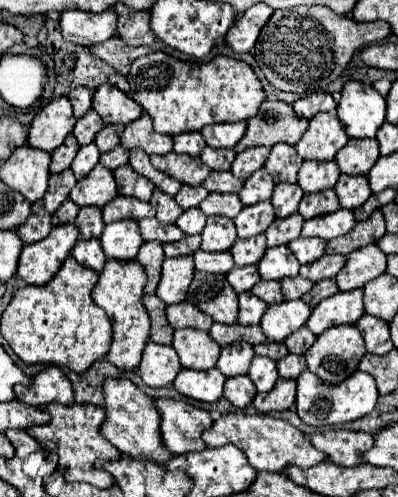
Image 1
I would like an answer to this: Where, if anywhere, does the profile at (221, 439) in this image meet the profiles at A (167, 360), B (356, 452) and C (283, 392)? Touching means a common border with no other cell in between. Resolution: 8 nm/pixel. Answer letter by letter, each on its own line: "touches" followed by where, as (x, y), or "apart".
A: apart
B: touches (317, 448)
C: touches (266, 413)

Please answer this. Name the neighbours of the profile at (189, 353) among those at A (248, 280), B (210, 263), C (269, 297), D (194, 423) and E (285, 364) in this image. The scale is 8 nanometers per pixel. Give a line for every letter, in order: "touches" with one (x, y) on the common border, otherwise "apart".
A: apart
B: apart
C: apart
D: apart
E: apart

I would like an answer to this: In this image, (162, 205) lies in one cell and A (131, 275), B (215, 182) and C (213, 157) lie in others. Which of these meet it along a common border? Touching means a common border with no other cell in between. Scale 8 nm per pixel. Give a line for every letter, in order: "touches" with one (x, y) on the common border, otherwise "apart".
A: apart
B: apart
C: apart

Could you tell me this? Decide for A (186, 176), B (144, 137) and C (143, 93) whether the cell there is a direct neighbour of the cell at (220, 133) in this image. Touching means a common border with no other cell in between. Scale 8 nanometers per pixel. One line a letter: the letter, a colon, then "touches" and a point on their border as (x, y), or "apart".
A: apart
B: apart
C: touches (221, 123)

